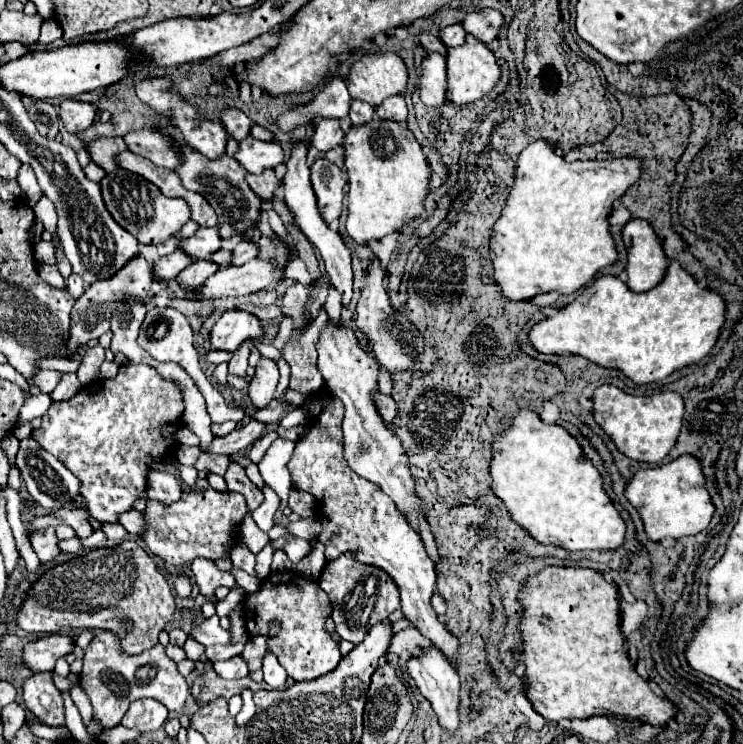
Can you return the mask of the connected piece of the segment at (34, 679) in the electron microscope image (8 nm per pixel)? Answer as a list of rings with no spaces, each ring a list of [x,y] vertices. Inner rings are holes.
[[[36,673],[24,681],[24,705],[40,723],[64,727],[64,703],[60,691],[52,683],[52,673]]]

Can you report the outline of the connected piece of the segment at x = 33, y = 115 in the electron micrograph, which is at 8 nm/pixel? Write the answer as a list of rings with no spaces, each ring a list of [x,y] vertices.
[[[36,101],[30,107],[30,119],[36,123],[38,131],[46,139],[54,139],[58,135],[58,113],[56,113],[54,105],[50,105],[46,101]]]

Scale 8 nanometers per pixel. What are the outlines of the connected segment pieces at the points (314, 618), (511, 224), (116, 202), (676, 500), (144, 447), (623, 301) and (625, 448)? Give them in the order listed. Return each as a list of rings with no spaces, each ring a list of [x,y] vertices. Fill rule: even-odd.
[[[292,571],[270,573],[258,591],[244,597],[246,631],[250,635],[268,637],[268,623],[276,617],[282,623],[282,631],[276,637],[268,637],[268,651],[272,651],[288,677],[294,681],[310,681],[332,671],[342,659],[338,643],[326,631],[326,619],[330,617],[330,599],[316,581],[304,579]]]
[[[544,141],[530,143],[518,157],[514,183],[506,205],[492,227],[490,261],[494,267],[494,283],[510,301],[528,301],[538,293],[558,291],[570,295],[588,285],[594,275],[616,261],[616,249],[610,235],[608,215],[614,201],[640,177],[640,159],[606,159],[606,161],[572,161],[566,163],[554,153],[554,145]]]
[[[120,169],[120,171],[106,173],[100,179],[100,189],[102,189],[104,205],[110,211],[112,219],[144,245],[162,243],[164,239],[180,231],[182,225],[188,221],[188,205],[182,199],[160,195],[158,187],[152,187],[152,183],[140,179],[140,175],[134,175],[130,171]]]
[[[682,455],[670,463],[650,469],[638,469],[632,479],[626,483],[624,495],[628,503],[632,503],[642,521],[644,531],[650,541],[664,541],[664,539],[680,539],[688,535],[698,535],[704,531],[712,519],[714,505],[704,489],[704,475],[702,465],[692,455]]]
[[[122,363],[114,379],[92,381],[72,399],[52,403],[42,417],[42,425],[32,431],[32,439],[36,439],[44,451],[60,459],[80,479],[80,495],[84,497],[90,515],[100,523],[116,523],[118,515],[132,511],[132,503],[140,493],[144,493],[144,471],[148,471],[148,467],[162,467],[176,475],[176,469],[164,461],[162,453],[178,447],[174,433],[182,425],[180,417],[183,411],[183,396],[174,381],[162,379],[150,365]]]
[[[670,261],[664,279],[644,293],[628,291],[628,285],[614,275],[596,279],[590,287],[584,287],[582,293],[570,305],[562,307],[556,315],[536,323],[528,331],[528,341],[538,353],[580,355],[600,367],[618,369],[634,383],[644,385],[662,381],[672,371],[704,359],[714,347],[722,325],[724,325],[724,299],[714,291],[700,289],[698,283],[678,263]]]
[[[600,385],[594,395],[594,421],[612,439],[616,449],[632,461],[658,463],[674,447],[682,427],[684,401],[678,393],[656,393],[652,397],[634,397],[614,385]]]

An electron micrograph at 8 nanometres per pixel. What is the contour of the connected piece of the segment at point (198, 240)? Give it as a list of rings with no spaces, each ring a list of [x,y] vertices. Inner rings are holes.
[[[200,227],[192,237],[184,239],[178,245],[178,251],[192,255],[192,259],[210,259],[210,255],[218,249],[220,249],[220,237],[214,227],[212,229]]]

